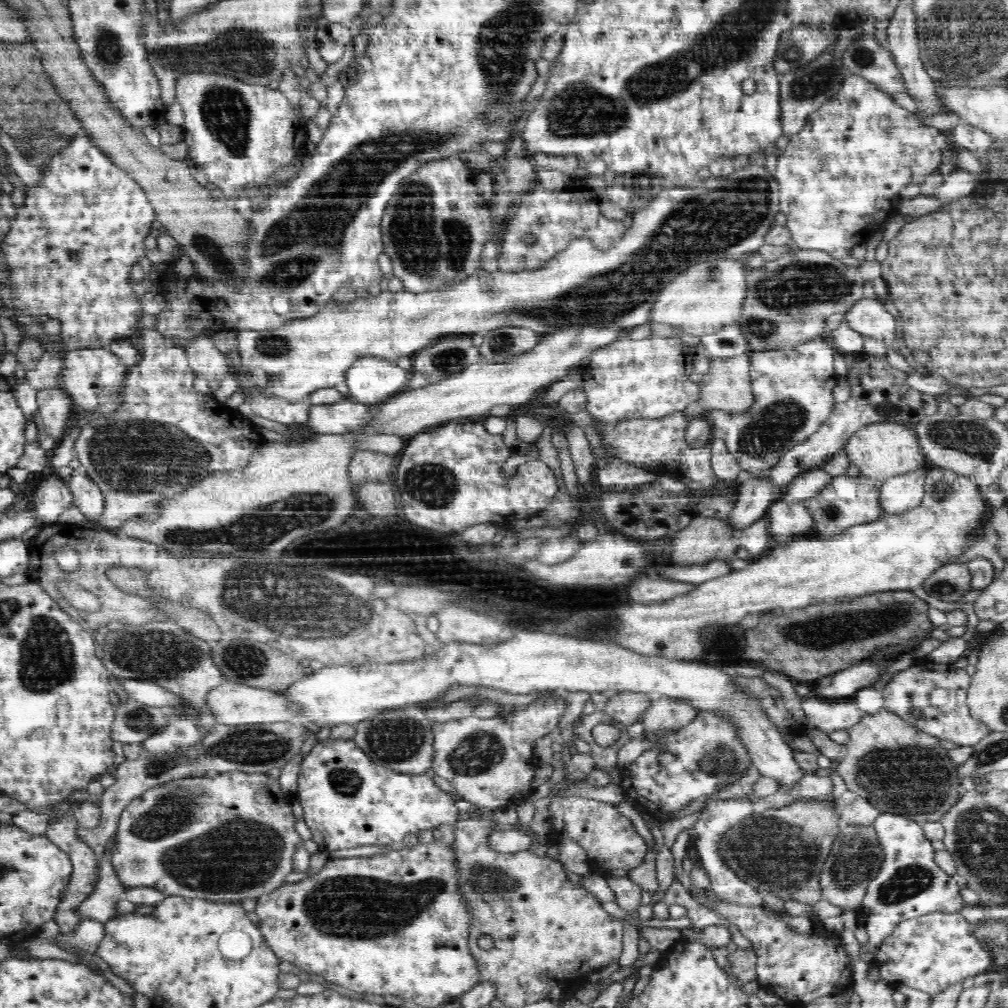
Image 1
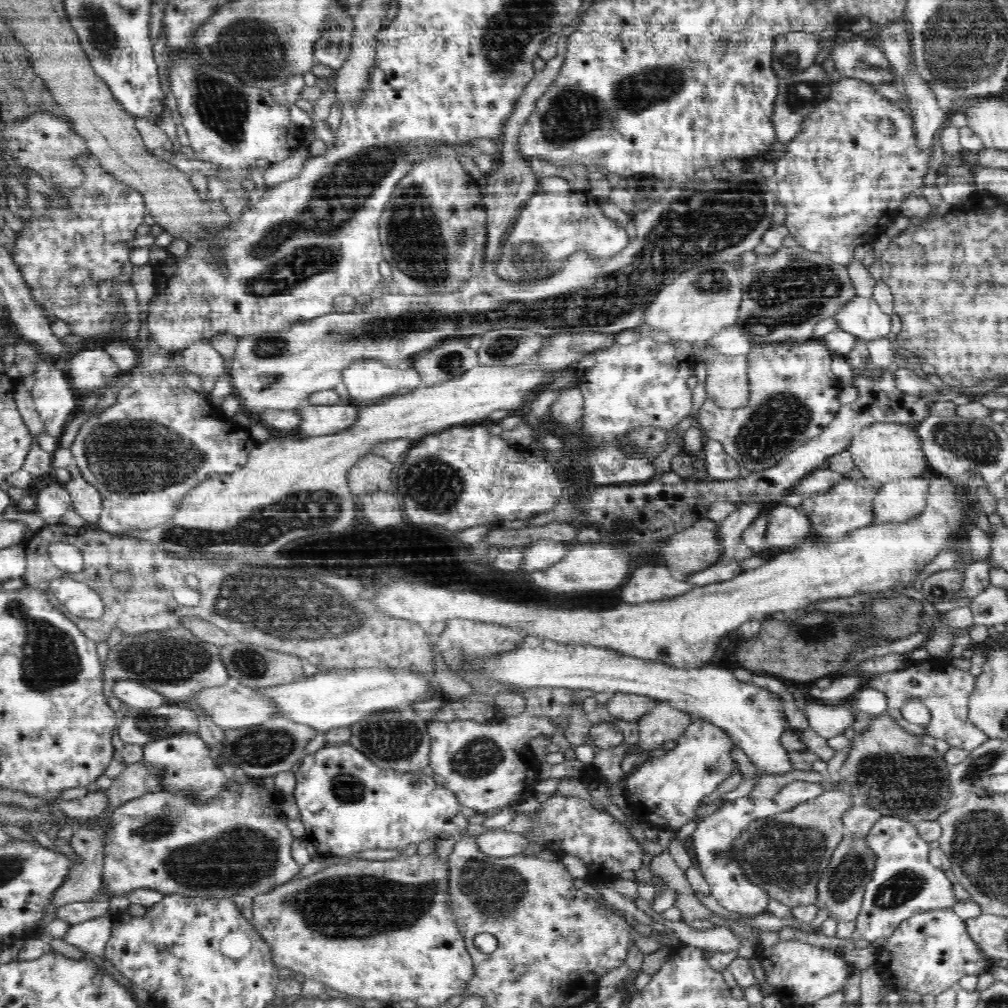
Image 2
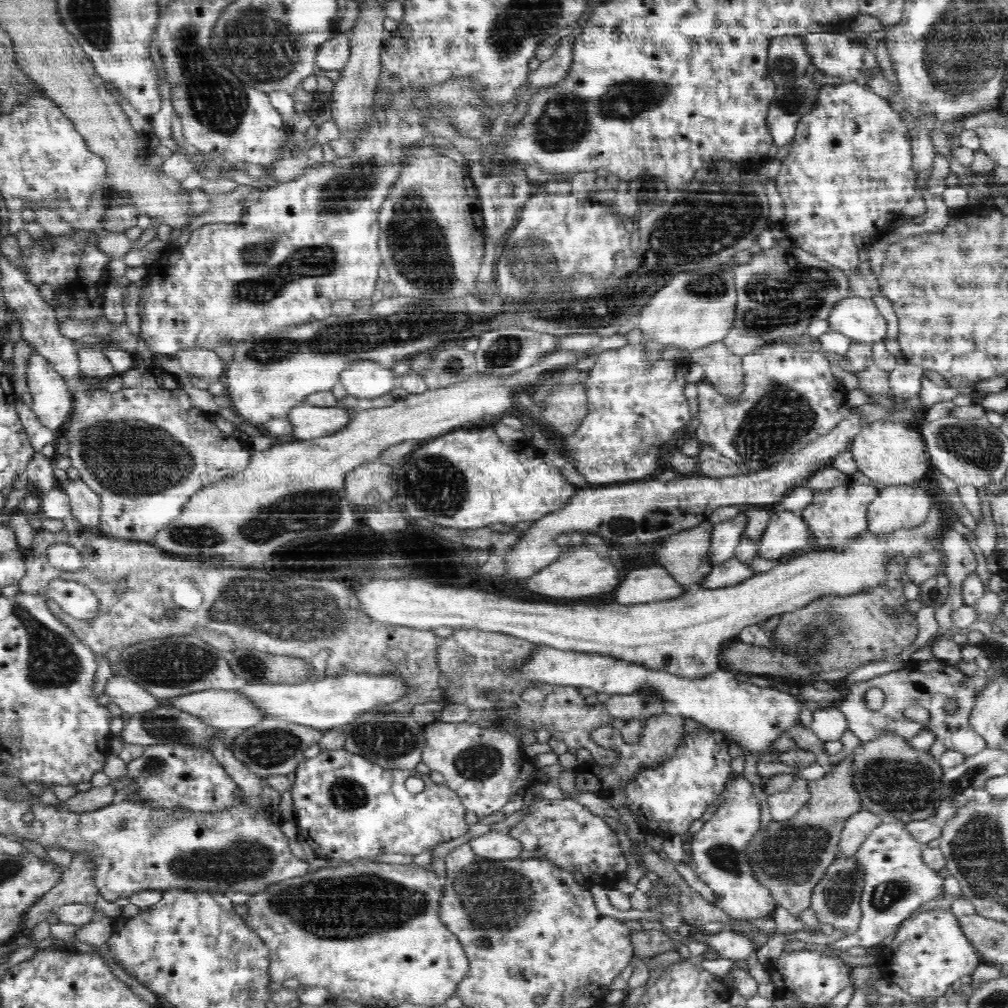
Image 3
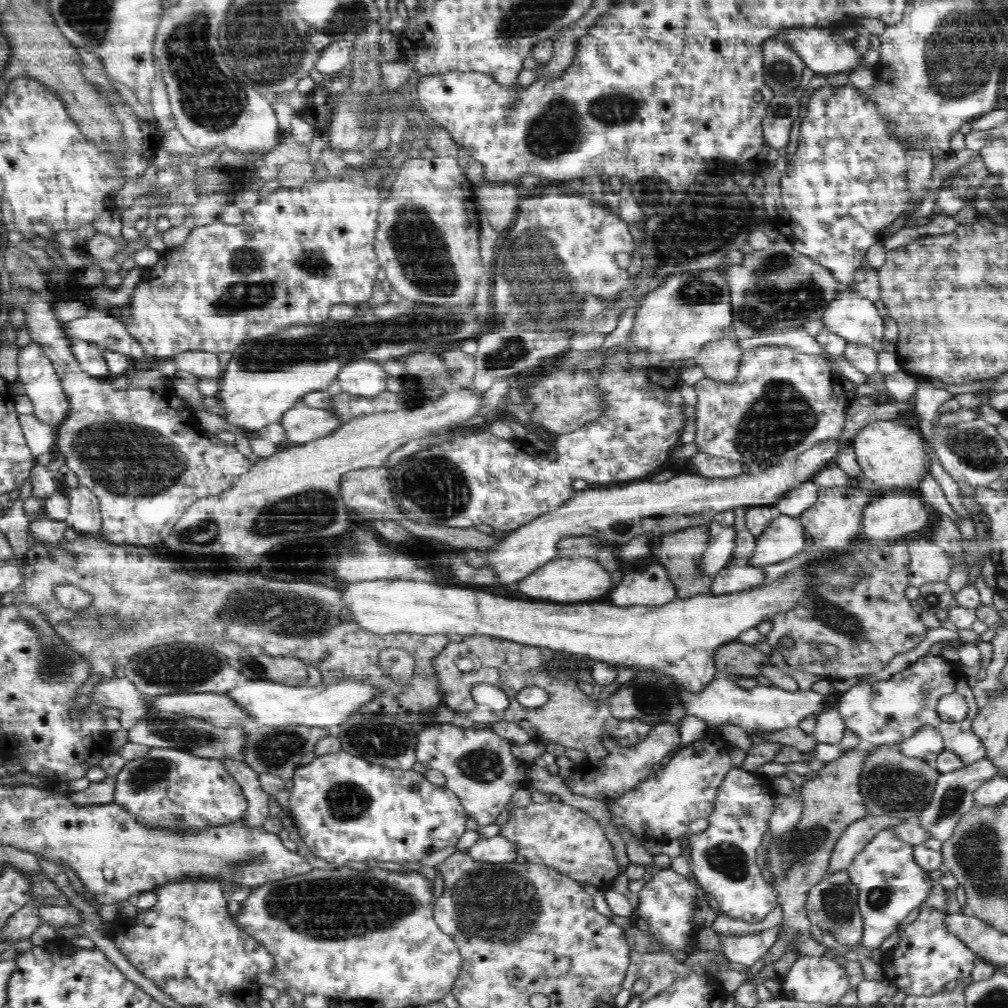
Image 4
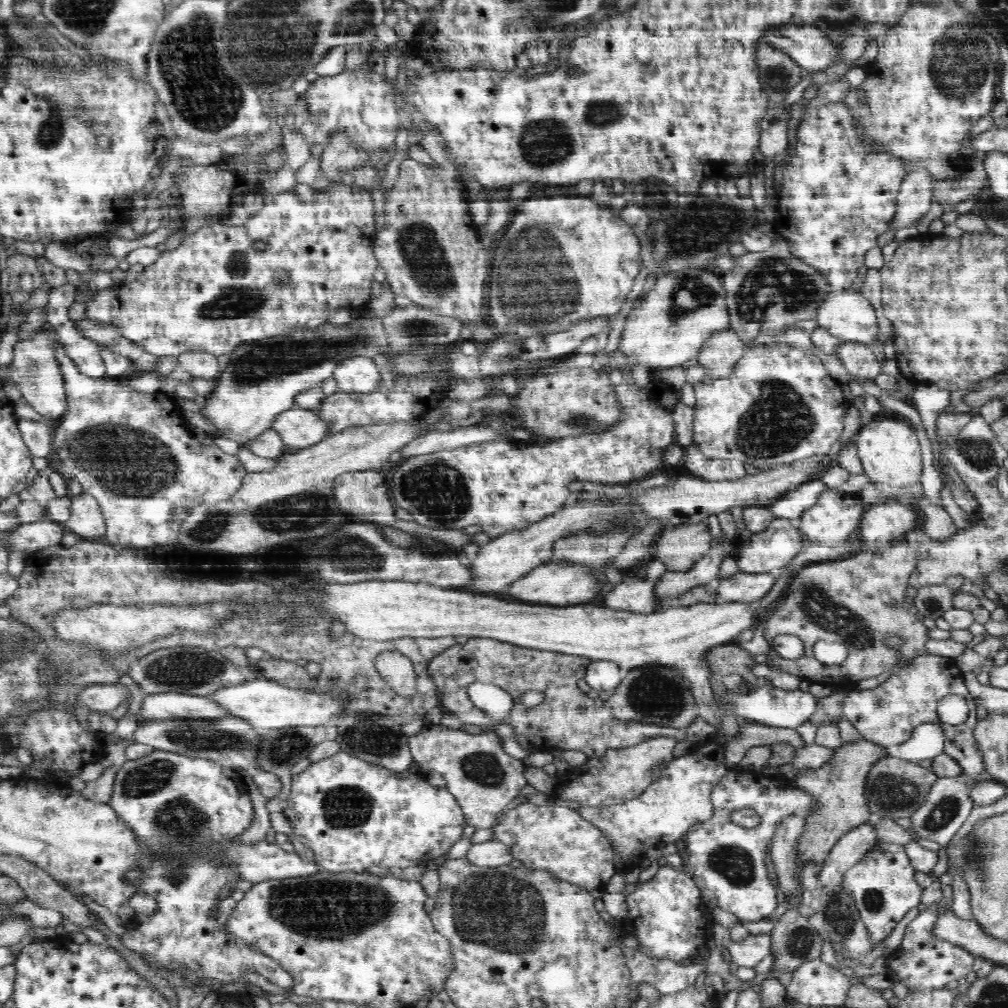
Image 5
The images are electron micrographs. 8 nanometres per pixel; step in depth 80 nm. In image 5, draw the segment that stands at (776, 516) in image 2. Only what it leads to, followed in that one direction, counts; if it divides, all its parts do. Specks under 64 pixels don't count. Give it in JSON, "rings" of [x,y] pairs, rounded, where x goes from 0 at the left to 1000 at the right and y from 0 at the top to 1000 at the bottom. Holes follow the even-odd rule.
{"rings":[[[767,514],[760,526],[744,534],[728,548],[733,567],[756,569],[778,563],[797,544],[798,537],[786,515]]]}

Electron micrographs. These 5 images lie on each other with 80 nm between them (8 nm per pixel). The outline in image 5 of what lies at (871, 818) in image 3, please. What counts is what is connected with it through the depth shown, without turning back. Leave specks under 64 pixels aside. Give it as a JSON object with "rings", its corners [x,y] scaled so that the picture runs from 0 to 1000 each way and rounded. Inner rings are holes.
{"rings":[[[866,816],[853,817],[839,825],[823,842],[813,861],[813,878],[819,881],[831,880],[838,866],[846,861],[871,835]]]}

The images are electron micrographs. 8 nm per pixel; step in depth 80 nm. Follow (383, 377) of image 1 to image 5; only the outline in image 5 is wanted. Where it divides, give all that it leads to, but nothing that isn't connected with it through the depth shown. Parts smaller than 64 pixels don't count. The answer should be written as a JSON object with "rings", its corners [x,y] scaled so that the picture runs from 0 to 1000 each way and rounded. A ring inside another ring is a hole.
{"rings":[[[352,353],[335,359],[330,374],[338,389],[367,391],[379,381],[376,367],[369,355]]]}

